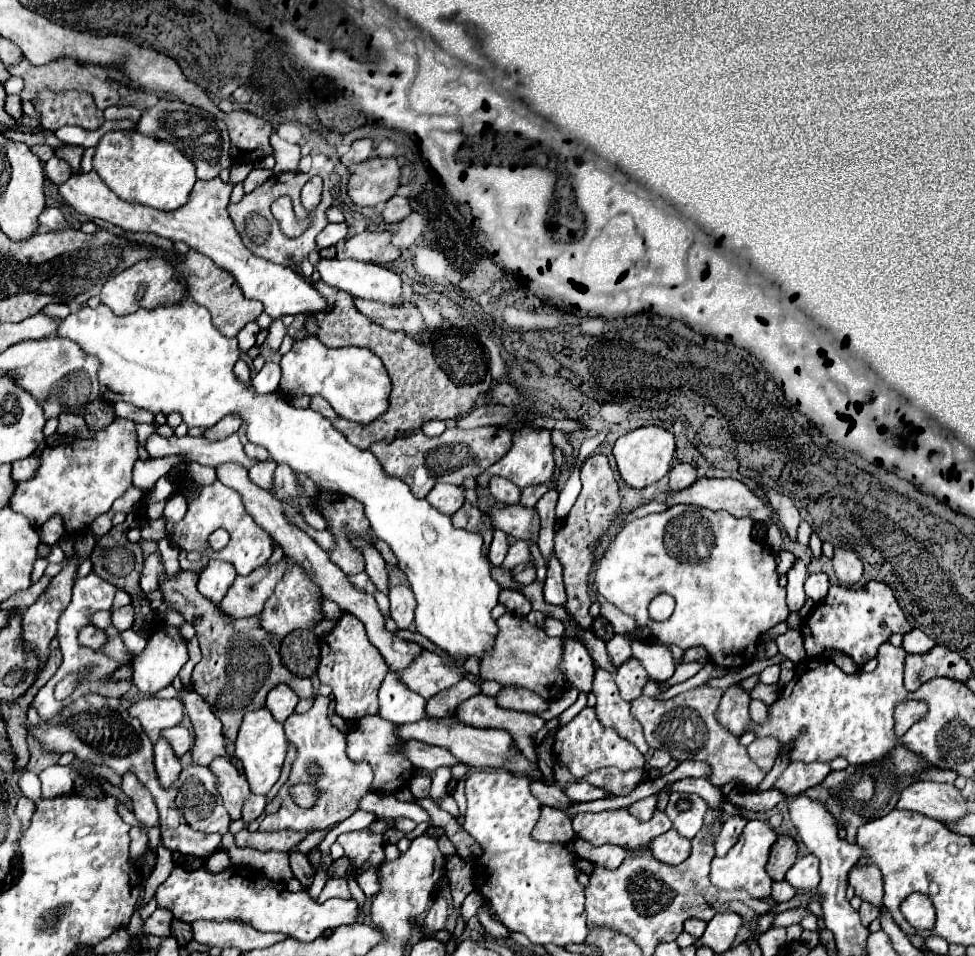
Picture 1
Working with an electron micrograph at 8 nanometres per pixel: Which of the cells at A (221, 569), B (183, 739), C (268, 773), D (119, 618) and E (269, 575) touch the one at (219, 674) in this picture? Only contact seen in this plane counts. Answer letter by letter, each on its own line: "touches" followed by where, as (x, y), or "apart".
A: touches (201, 593)
B: apart
C: touches (243, 719)
D: apart
E: touches (233, 617)

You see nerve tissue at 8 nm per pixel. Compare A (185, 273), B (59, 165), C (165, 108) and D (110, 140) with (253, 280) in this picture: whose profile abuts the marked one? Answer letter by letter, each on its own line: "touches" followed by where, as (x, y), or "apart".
A: touches (231, 274)
B: touches (66, 180)
C: touches (208, 178)
D: touches (120, 196)

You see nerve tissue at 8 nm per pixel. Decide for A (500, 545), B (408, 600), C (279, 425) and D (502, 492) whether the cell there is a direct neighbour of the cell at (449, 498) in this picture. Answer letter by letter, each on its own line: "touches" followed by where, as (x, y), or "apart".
A: apart
B: apart
C: touches (436, 508)
D: apart

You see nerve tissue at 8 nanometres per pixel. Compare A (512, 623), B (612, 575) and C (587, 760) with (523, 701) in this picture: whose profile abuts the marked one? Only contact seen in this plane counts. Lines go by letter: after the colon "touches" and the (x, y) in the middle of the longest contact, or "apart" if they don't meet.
A: touches (529, 690)
B: apart
C: apart

